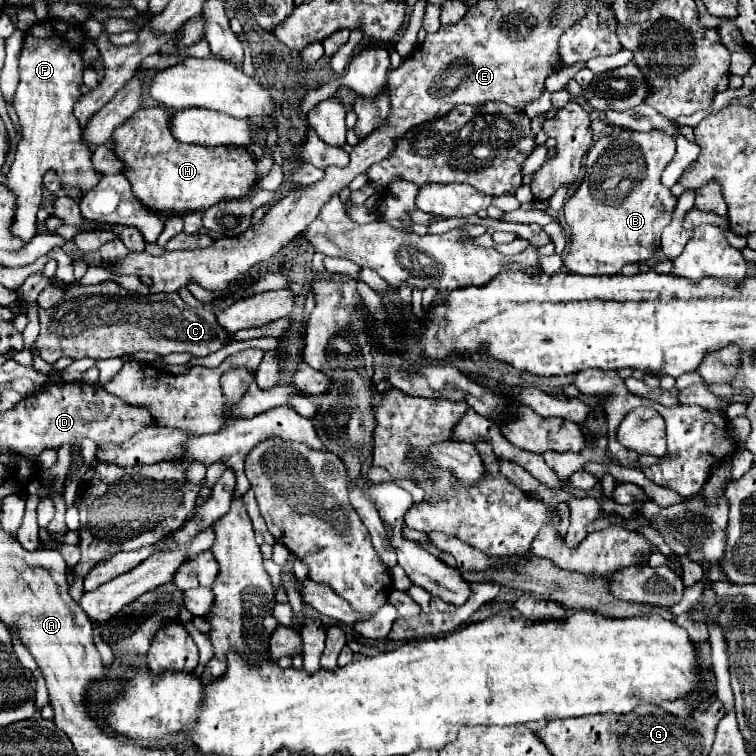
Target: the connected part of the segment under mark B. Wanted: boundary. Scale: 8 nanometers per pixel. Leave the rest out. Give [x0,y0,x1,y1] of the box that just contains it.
[564,132,676,274]

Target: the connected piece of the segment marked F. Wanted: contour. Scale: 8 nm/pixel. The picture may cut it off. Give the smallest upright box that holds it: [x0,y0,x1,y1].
[6,20,98,242]

